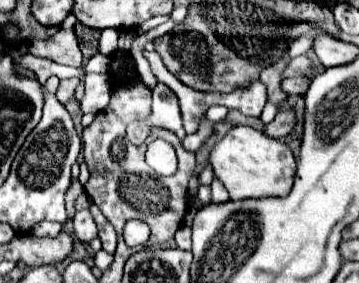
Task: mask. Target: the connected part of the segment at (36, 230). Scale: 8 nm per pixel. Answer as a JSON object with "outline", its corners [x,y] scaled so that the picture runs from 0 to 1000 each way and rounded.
{"outline":[[[117,781],[106,795],[95,795],[84,809],[89,830],[106,830],[106,837],[156,837],[162,830],[162,788],[139,788],[139,781]]]}

